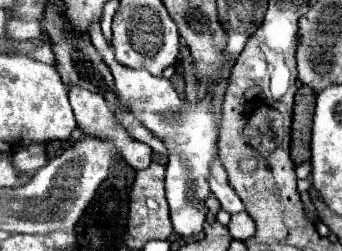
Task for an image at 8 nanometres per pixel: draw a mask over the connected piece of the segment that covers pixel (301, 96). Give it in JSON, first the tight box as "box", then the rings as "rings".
{"box":[290,85,316,165],"rings":[[[306,85],[298,89],[294,99],[290,155],[296,165],[310,159],[310,129],[312,129],[312,115],[314,115],[314,99],[316,93]]]}

